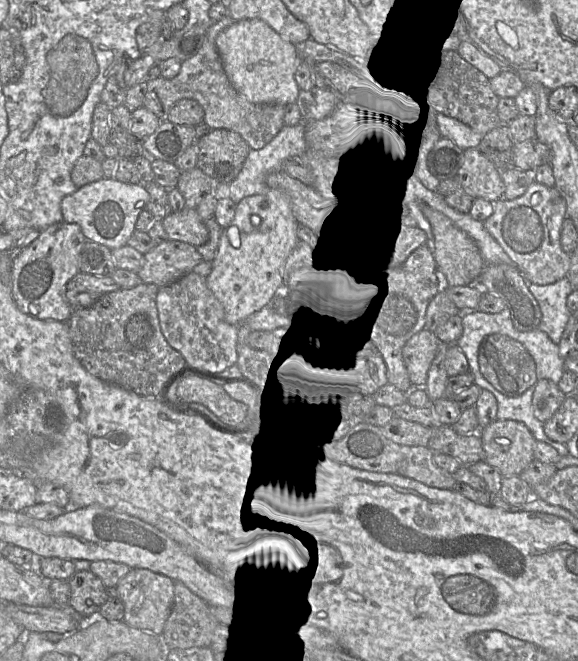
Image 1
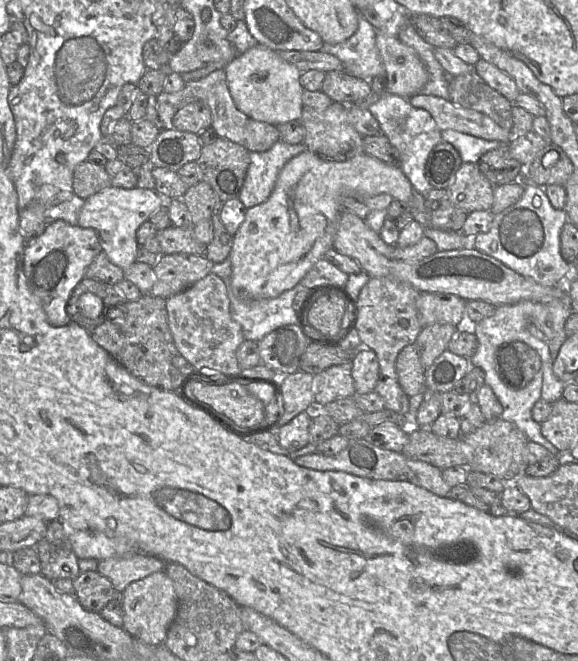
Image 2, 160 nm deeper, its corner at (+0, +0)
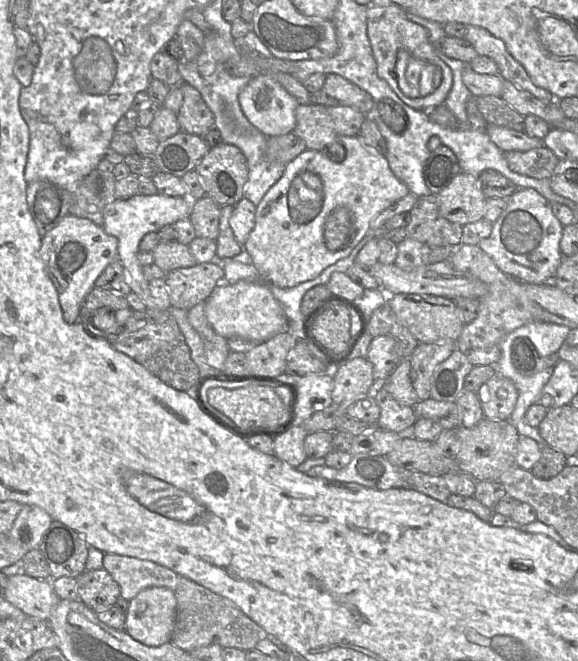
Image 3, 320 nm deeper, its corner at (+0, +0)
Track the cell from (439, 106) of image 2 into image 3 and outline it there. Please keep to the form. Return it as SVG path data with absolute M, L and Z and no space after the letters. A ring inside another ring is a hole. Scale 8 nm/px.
M487 124L485 133L504 153L509 151L528 151L544 146L543 139L530 137L525 132Z

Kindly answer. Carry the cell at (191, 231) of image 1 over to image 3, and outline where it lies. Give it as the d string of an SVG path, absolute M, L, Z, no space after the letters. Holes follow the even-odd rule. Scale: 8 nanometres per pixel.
M177 240L160 241L152 252L153 263L165 273L177 268L191 267L197 263L189 246L181 244Z

